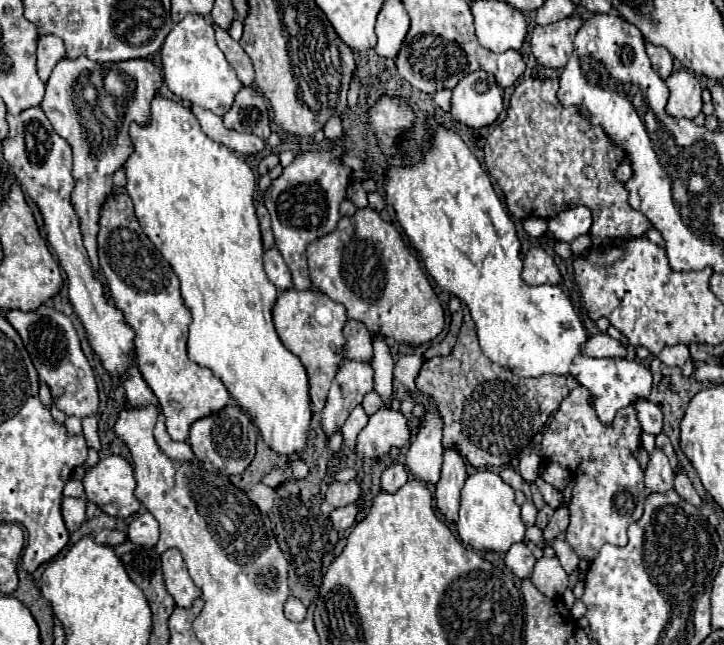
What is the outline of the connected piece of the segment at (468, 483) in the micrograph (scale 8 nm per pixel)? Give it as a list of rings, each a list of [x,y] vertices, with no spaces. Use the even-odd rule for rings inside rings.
[[[479,470],[465,480],[465,486],[461,488],[461,508],[457,522],[457,532],[463,544],[477,552],[507,552],[513,544],[523,542],[525,530],[527,526],[521,520],[521,510],[515,502],[513,488],[495,472]]]

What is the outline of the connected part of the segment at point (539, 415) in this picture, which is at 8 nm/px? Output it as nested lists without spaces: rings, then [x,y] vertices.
[[[465,308],[465,320],[459,332],[459,340],[449,356],[425,360],[419,376],[417,390],[429,396],[433,412],[439,412],[443,420],[443,446],[457,448],[457,452],[473,468],[503,468],[513,458],[519,458],[521,450],[531,442],[531,438],[545,426],[549,416],[559,408],[561,400],[579,384],[571,376],[539,376],[539,378],[519,378],[513,372],[493,364],[479,348],[475,322]]]

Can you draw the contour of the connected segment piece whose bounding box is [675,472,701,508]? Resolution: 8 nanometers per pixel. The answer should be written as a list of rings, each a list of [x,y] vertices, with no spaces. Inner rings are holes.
[[[679,472],[675,476],[675,492],[681,496],[681,500],[687,500],[689,504],[695,504],[695,508],[701,508],[701,498],[699,498],[699,494],[695,492],[695,488],[691,486],[689,478],[683,472]]]

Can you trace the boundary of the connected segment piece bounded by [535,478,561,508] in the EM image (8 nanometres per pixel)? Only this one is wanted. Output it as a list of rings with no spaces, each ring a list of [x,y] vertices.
[[[537,478],[535,480],[535,484],[537,484],[537,488],[541,490],[541,494],[545,496],[545,500],[547,500],[547,504],[551,504],[551,506],[559,506],[559,498],[561,498],[561,494],[555,490],[555,488],[549,488],[547,484],[545,484],[545,480],[543,478]]]

